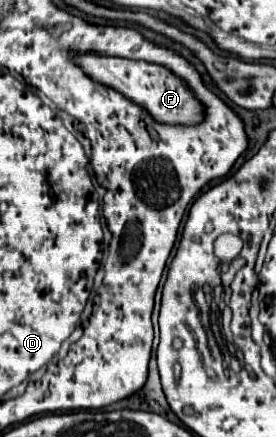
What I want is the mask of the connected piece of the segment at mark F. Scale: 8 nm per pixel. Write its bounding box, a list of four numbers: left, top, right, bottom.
[72,53,204,125]

